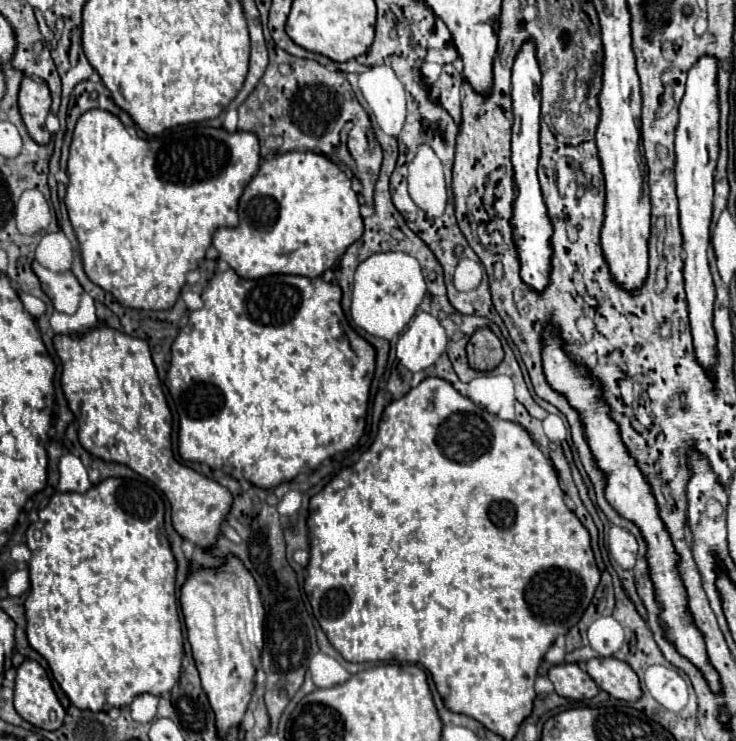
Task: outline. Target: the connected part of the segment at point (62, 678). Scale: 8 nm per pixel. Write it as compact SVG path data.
M107 478L97 486L91 486L87 492L57 492L49 506L39 512L39 520L27 530L27 546L31 550L29 560L29 578L31 590L25 598L25 616L27 616L27 640L33 650L37 650L49 664L53 678L69 696L71 704L81 710L91 712L109 712L111 708L123 708L133 702L139 694L163 696L171 692L177 684L183 658L183 632L177 612L175 598L175 572L177 562L171 552L171 544L165 534L165 502L155 484L147 480L125 480L125 478Z

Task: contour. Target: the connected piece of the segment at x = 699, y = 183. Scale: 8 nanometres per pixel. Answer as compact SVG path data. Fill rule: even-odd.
M701 56L687 72L685 96L679 104L679 124L675 132L675 182L681 214L683 250L685 250L685 292L689 302L689 320L695 342L697 360L713 376L715 366L715 330L713 330L713 300L715 288L707 262L709 226L713 210L713 172L719 154L719 92L717 92L717 58Z

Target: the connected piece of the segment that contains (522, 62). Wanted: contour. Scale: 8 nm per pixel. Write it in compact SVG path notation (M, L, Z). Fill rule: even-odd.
M525 42L523 48L517 54L517 60L513 64L513 84L511 84L511 100L513 100L513 130L511 130L511 164L513 164L513 182L515 182L515 200L513 200L513 212L511 212L511 230L517 246L517 258L519 258L519 276L521 280L537 290L543 292L549 286L549 274L551 274L551 236L553 236L553 224L547 214L547 206L543 202L539 178L537 178L537 164L539 164L539 94L541 86L541 70L535 58L535 46L533 42Z

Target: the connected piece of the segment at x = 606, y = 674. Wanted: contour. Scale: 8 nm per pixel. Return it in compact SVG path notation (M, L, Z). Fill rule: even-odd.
M593 658L587 662L587 674L607 694L635 702L641 698L639 678L633 668L617 658Z

